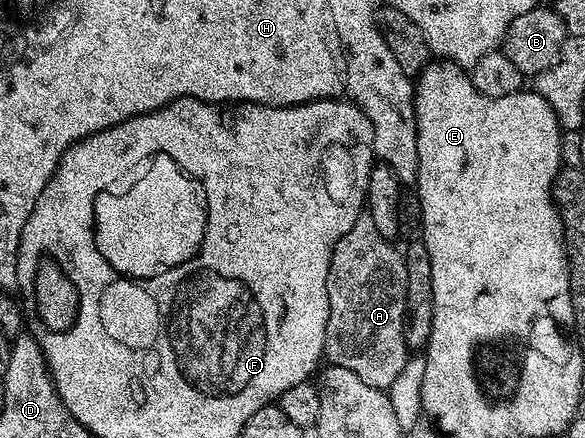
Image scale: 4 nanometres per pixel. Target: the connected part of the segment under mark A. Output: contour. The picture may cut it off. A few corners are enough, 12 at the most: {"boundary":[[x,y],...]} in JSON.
{"boundary":[[363,212],[328,268],[324,358],[389,391],[408,268]]}

